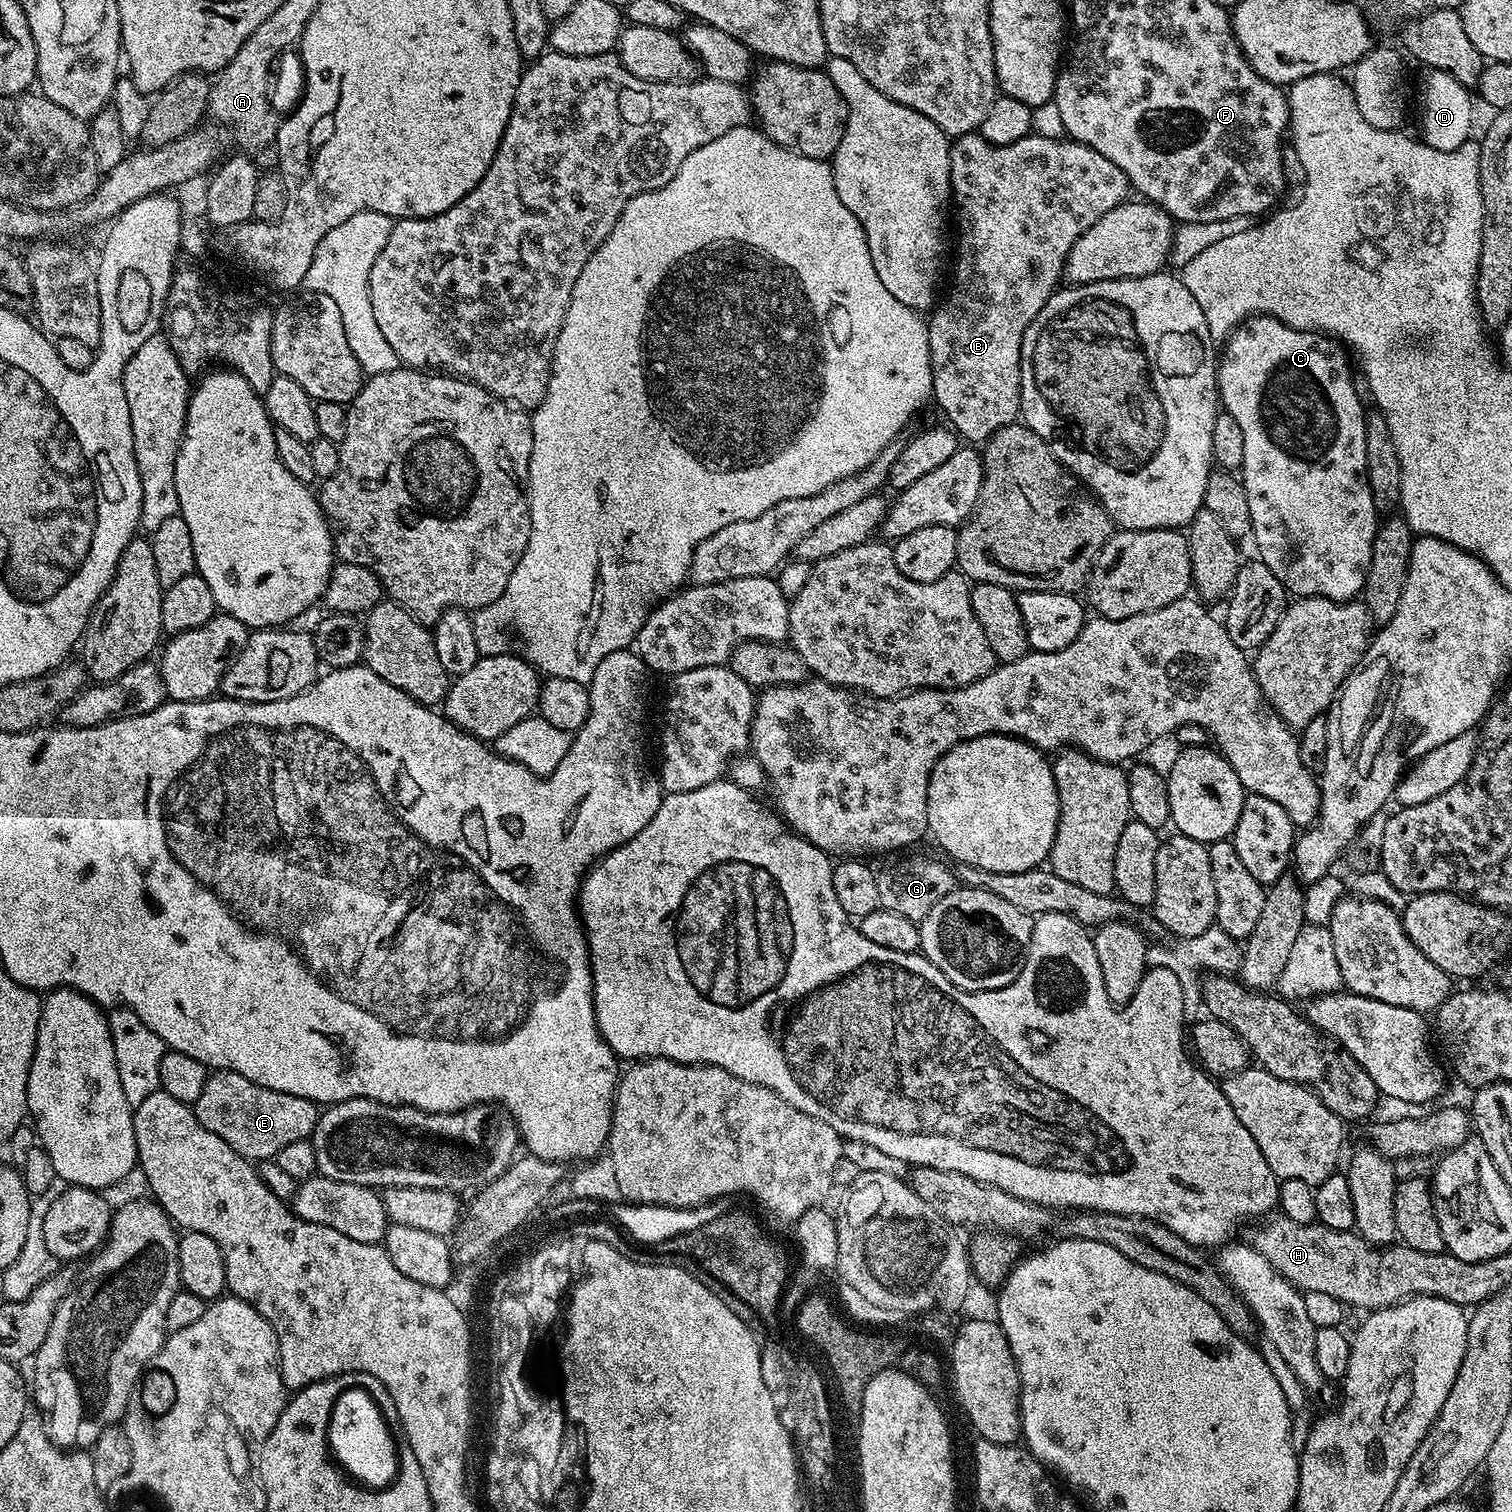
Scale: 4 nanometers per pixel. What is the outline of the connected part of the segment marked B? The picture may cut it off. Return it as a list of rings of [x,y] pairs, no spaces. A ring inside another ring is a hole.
[[[979,131],[968,132],[965,136],[955,137],[950,144],[950,182],[952,183],[952,200],[954,201],[954,224],[960,227],[960,237],[956,240],[956,273],[952,276],[952,289],[948,292],[948,300],[941,299],[939,303],[931,309],[930,315],[927,317],[928,325],[928,349],[930,350],[930,362],[932,363],[932,394],[931,399],[936,400],[938,407],[944,411],[944,416],[949,425],[954,429],[957,437],[966,439],[968,442],[976,442],[972,440],[980,440],[979,442],[987,442],[994,433],[1002,430],[1002,426],[1017,423],[1020,416],[1020,359],[1022,358],[1022,338],[1026,334],[1026,330],[1030,326],[1030,322],[1034,322],[1034,318],[1038,318],[1038,314],[1042,310],[1042,306],[1046,306],[1046,302],[1052,297],[1053,292],[1057,291],[1058,285],[1061,283],[1064,274],[1064,263],[1070,254],[1070,250],[1074,246],[1074,242],[1078,242],[1078,238],[1082,234],[1086,234],[1086,230],[1090,230],[1090,226],[1094,226],[1094,222],[1098,222],[1098,218],[1102,218],[1102,214],[1110,214],[1110,210],[1114,210],[1114,206],[1125,203],[1129,199],[1130,185],[1128,176],[1122,170],[1118,170],[1118,166],[1114,166],[1114,162],[1110,162],[1110,158],[1102,158],[1102,154],[1098,154],[1098,150],[1090,150],[1090,146],[1079,144],[1076,140],[1067,138],[1057,138],[1054,136],[1038,136],[1029,134],[1026,138],[1022,138],[1018,142],[1014,142],[1010,146],[998,146],[986,142],[980,137]]]

